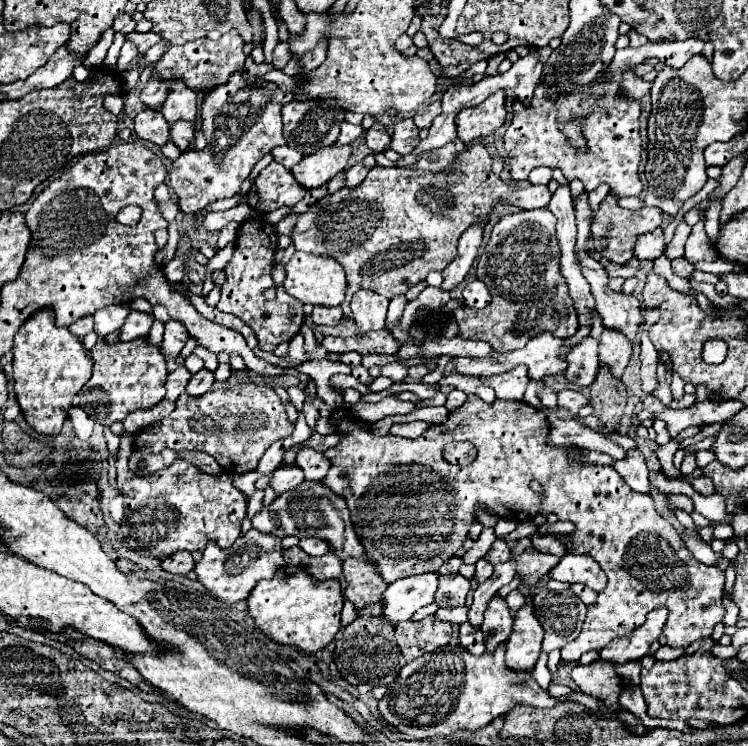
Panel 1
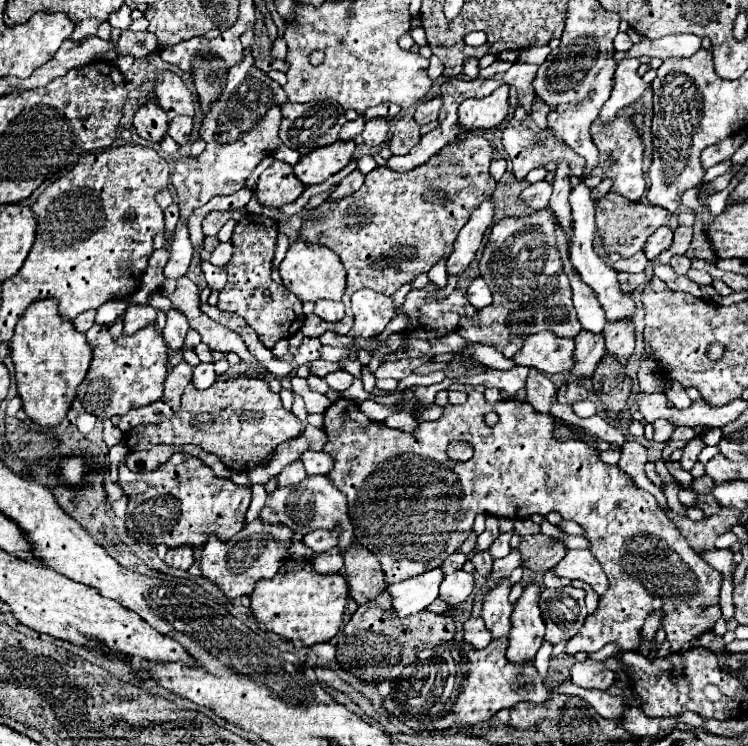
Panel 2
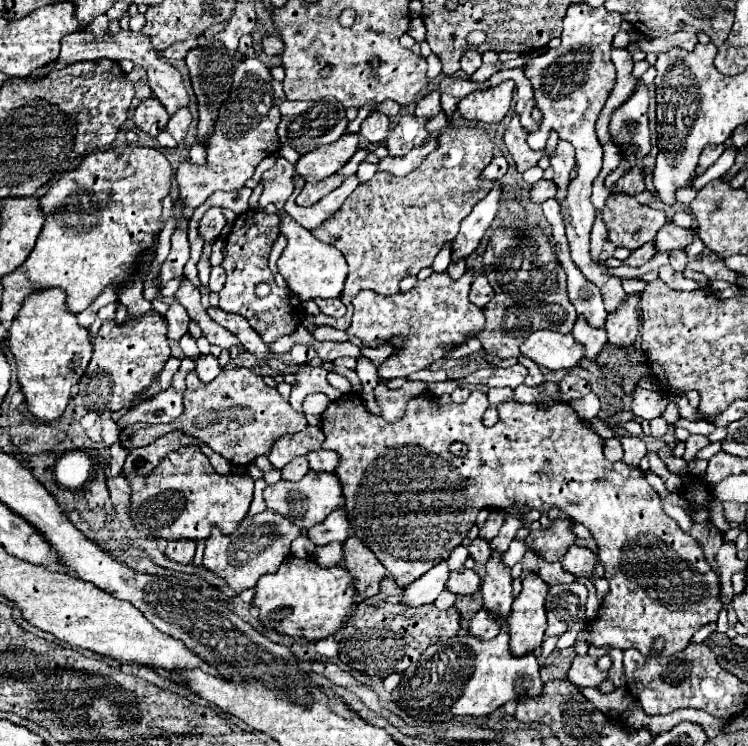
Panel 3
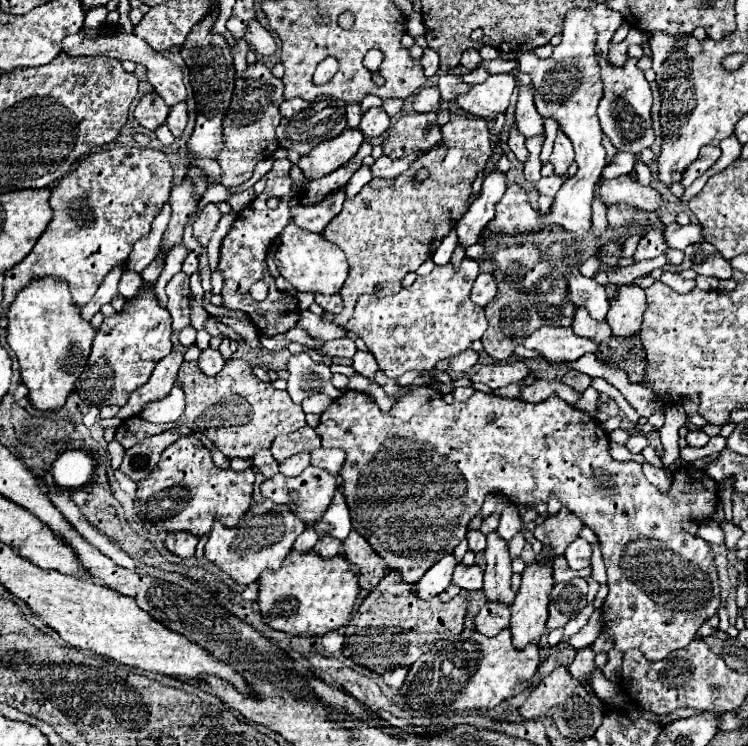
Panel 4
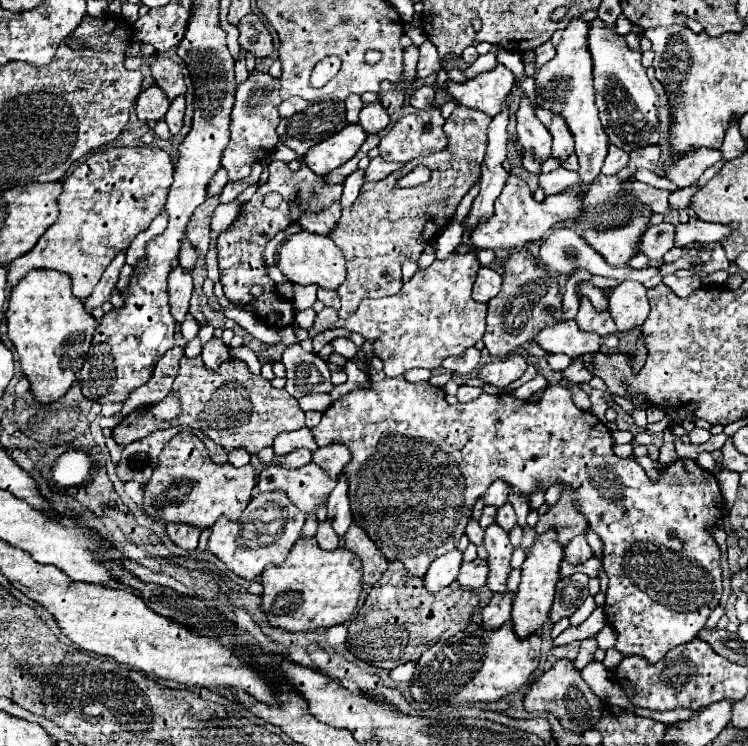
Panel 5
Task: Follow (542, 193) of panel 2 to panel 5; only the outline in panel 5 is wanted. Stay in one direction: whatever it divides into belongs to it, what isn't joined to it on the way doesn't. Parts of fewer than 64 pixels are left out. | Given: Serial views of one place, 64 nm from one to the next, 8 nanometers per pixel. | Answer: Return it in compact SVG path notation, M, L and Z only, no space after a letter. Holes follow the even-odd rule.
M558 166L556 170L548 172L548 174L540 174L540 186L546 194L558 194L558 192L564 192L572 186L578 186L580 184L580 176L578 172L572 172L572 170L566 170L562 166Z

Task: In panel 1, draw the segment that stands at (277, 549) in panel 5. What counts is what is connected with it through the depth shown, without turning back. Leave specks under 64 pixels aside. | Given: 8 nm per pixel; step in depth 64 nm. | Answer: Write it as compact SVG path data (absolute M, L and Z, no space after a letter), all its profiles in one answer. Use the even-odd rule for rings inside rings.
M250 528L246 534L238 536L230 548L220 548L218 544L208 542L202 552L202 560L196 562L194 570L198 574L198 580L208 588L212 596L226 604L234 604L238 600L246 600L258 580L272 578L276 574L276 570L284 564L282 552L282 538Z

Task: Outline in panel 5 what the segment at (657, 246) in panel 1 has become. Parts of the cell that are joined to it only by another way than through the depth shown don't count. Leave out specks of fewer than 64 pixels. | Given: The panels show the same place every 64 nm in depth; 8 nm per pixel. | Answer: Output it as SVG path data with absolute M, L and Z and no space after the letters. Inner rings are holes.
M690 218L686 224L676 226L676 246L686 246L690 242L720 242L732 234L730 224L704 222L698 218Z

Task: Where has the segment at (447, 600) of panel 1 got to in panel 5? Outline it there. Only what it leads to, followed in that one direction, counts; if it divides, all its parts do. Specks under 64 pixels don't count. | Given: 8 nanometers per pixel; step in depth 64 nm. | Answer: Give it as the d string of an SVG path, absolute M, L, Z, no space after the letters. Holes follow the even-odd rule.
M476 558L468 564L462 564L456 580L460 582L462 588L468 588L468 590L476 590L476 588L486 586L486 582L488 582L488 560Z

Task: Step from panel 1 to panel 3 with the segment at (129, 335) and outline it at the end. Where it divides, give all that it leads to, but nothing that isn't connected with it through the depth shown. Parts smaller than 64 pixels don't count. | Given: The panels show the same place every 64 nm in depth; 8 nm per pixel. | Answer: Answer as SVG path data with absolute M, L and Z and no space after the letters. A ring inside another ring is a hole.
M134 274L130 278L130 282L120 288L118 298L128 308L128 316L142 316L142 314L152 310L152 304L148 300L144 300L144 296L142 296L142 278L140 278L140 274Z

